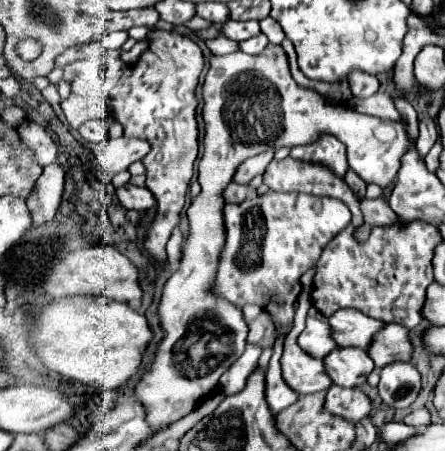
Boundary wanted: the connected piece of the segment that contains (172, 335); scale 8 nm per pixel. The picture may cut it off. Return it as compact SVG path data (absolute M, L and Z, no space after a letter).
M268 43L260 55L232 53L210 57L210 69L204 83L204 123L204 155L198 165L202 193L188 207L190 229L180 267L168 279L158 309L166 337L158 343L158 353L150 371L144 373L136 385L136 399L148 407L148 423L154 429L162 429L186 417L202 397L218 387L222 373L246 347L248 325L242 317L242 309L212 291L218 257L226 241L222 215L226 201L222 193L232 181L238 165L270 149L310 145L328 133L346 145L352 171L366 183L376 183L384 189L396 179L400 157L414 145L402 121L384 121L364 115L344 103L330 105L324 95L296 85L290 75L286 51L282 45L274 43Z

